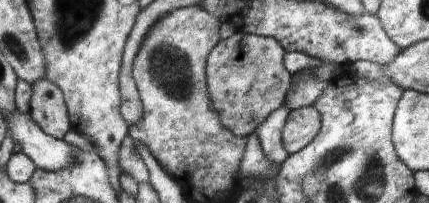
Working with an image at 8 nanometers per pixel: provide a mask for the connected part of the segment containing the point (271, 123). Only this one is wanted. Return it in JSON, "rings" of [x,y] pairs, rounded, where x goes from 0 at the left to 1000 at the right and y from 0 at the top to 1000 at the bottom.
{"rings":[[[660,512],[608,616],[608,631],[592,635],[597,675],[606,685],[611,744],[620,754],[620,773],[629,773],[629,793],[639,813],[657,813],[657,793],[674,773],[657,719],[657,635],[662,635],[676,557],[681,557],[681,537]]]}

